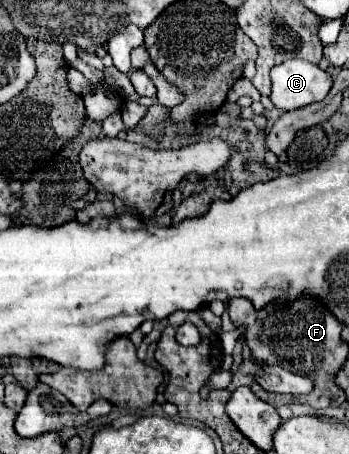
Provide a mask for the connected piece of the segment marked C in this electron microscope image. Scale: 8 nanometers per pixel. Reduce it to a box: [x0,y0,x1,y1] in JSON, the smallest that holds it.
[271,60,333,112]

